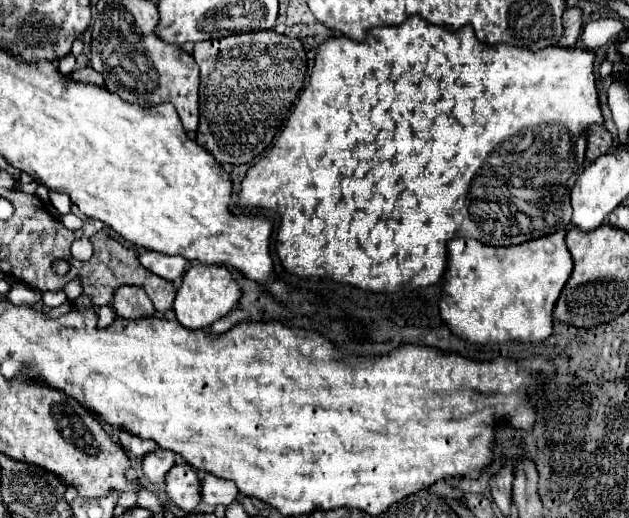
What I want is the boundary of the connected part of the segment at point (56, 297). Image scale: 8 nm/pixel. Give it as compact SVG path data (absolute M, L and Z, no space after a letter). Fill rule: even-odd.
M57 290L57 292L43 292L43 304L45 306L61 306L63 302L67 300L67 296L65 296L65 292L63 290Z

